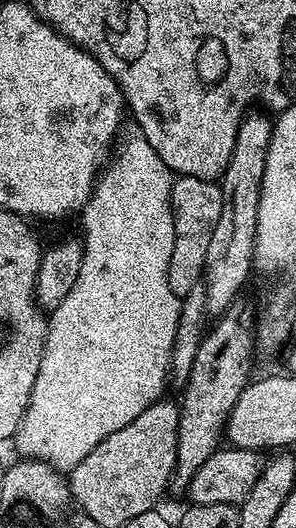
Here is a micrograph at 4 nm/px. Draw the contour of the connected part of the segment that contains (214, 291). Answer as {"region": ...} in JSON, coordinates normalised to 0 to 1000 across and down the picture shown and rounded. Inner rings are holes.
{"region":[[[841,212],[811,231],[784,299],[736,343],[750,362],[750,407],[736,407],[723,445],[709,445],[682,527],[689,591],[716,604],[747,600],[804,568],[838,523],[858,517],[851,477],[865,466],[872,377],[885,369],[885,324],[899,324],[899,286],[912,278],[922,241],[922,231],[878,214]]]}

